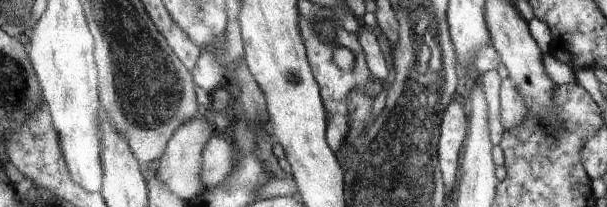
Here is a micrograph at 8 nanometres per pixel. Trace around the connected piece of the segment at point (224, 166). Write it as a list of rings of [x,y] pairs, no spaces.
[[[215,134],[202,151],[202,185],[212,189],[224,181],[233,169],[233,147],[227,139]]]

